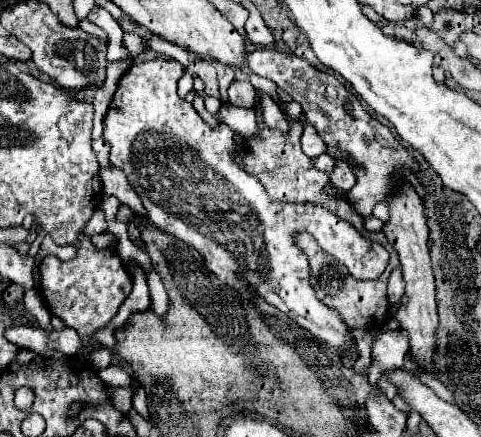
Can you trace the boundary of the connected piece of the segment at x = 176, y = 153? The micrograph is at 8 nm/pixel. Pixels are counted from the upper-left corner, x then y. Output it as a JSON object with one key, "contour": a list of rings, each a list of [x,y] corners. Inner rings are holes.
{"contour":[[[152,58],[136,62],[120,78],[114,100],[104,118],[104,138],[112,144],[110,162],[126,172],[130,186],[142,198],[148,220],[160,230],[194,246],[204,256],[206,268],[210,268],[222,282],[238,288],[242,296],[250,298],[250,292],[238,282],[238,278],[244,276],[258,296],[262,296],[268,304],[276,306],[298,326],[306,328],[310,334],[324,340],[332,348],[338,350],[350,348],[354,340],[348,336],[348,326],[334,310],[326,308],[316,298],[314,288],[308,282],[310,266],[306,262],[304,252],[298,250],[294,242],[294,232],[310,230],[310,234],[318,238],[318,244],[336,261],[344,264],[350,274],[358,280],[378,278],[388,264],[388,250],[380,242],[364,238],[352,224],[334,216],[334,212],[322,206],[310,202],[292,204],[286,200],[282,202],[272,200],[266,188],[258,182],[258,178],[248,174],[242,168],[238,156],[234,154],[236,144],[230,126],[226,124],[218,124],[218,128],[208,126],[194,110],[194,106],[178,96],[176,88],[182,74],[184,70],[176,60]]]}

